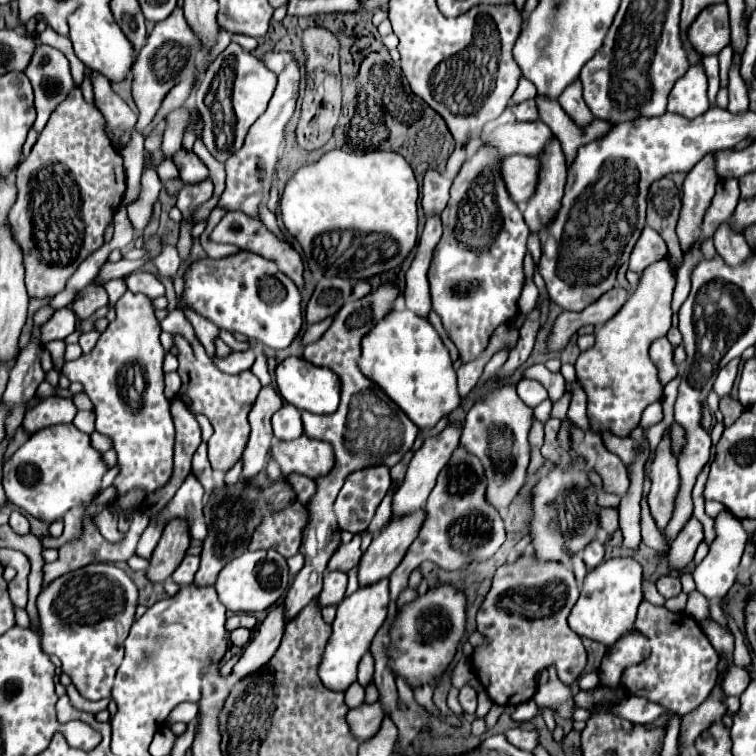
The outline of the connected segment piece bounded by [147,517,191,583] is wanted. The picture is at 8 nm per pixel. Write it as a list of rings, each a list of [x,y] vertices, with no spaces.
[[[171,519],[165,525],[163,537],[153,551],[151,565],[147,571],[147,577],[155,583],[163,583],[183,561],[185,551],[189,547],[189,521],[187,519]]]

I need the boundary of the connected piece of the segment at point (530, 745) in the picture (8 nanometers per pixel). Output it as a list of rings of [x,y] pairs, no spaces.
[[[515,727],[515,729],[509,729],[509,731],[505,733],[505,737],[507,737],[515,747],[519,747],[519,749],[523,749],[523,751],[535,751],[535,747],[539,745],[539,731],[537,731],[537,729],[535,729],[535,731],[523,731],[523,729]]]

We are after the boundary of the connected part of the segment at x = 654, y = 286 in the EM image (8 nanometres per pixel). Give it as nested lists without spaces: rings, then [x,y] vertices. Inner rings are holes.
[[[661,259],[647,267],[641,275],[639,287],[629,297],[629,301],[621,307],[621,311],[609,319],[603,327],[595,331],[595,345],[587,351],[581,351],[581,355],[575,361],[575,373],[577,383],[587,393],[587,417],[589,417],[589,431],[603,435],[605,431],[617,435],[617,437],[629,437],[631,431],[639,425],[643,409],[653,403],[661,401],[663,387],[657,379],[657,367],[649,359],[649,347],[655,339],[663,337],[671,329],[671,295],[675,289],[675,271],[671,271],[669,259]]]

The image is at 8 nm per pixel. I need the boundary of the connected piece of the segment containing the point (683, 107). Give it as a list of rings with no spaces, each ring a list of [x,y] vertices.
[[[695,65],[675,83],[669,95],[667,111],[687,119],[695,119],[703,115],[707,109],[707,75],[703,71],[703,65]]]

